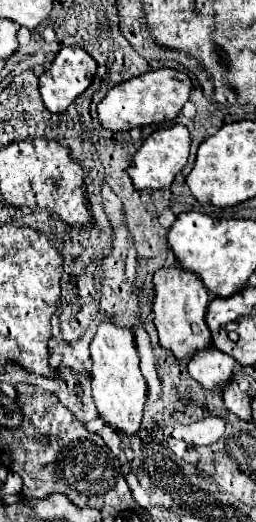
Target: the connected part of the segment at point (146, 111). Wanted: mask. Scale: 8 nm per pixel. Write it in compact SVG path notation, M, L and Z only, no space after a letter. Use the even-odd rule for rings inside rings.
M156 69L144 75L132 77L116 87L112 87L106 97L98 103L98 119L104 129L110 131L130 131L134 127L144 127L152 123L164 123L176 119L184 103L190 97L190 77L176 69Z

